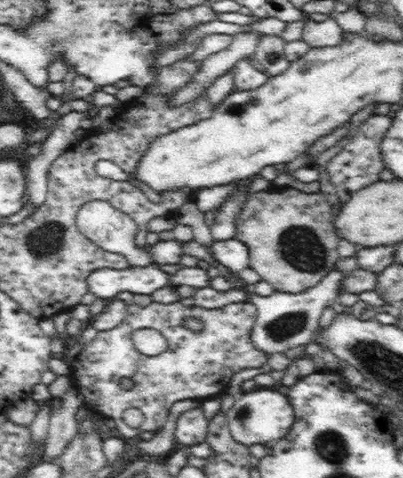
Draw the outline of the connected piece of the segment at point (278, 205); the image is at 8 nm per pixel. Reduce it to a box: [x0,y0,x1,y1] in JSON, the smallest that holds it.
[234,187,340,294]

